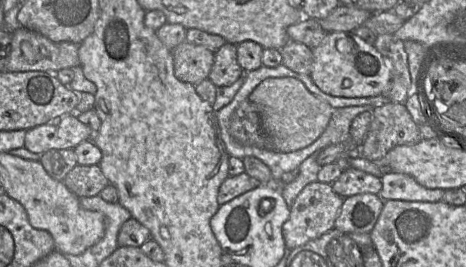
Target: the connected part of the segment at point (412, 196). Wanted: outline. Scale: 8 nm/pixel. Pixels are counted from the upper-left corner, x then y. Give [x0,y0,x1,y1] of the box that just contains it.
[379,171,444,202]

